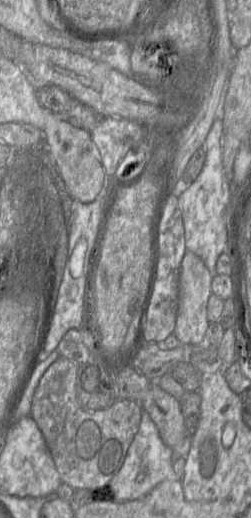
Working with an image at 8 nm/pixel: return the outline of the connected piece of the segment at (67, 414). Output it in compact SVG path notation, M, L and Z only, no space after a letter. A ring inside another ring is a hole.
M60 356L41 377L32 399L31 416L41 430L62 483L74 489L108 486L120 470L138 432L140 403L119 399L111 407L86 411L77 395L78 365Z

